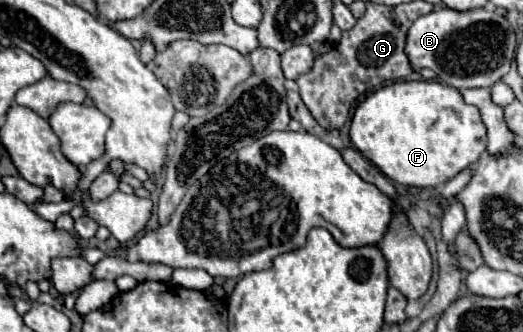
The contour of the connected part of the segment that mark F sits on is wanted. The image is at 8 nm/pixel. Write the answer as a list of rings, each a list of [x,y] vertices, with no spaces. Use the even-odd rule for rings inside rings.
[[[435,80],[393,82],[367,96],[353,114],[349,130],[353,146],[371,160],[393,182],[417,188],[443,186],[467,166],[475,164],[487,148],[487,128],[475,106],[467,104],[457,88],[443,86]]]

